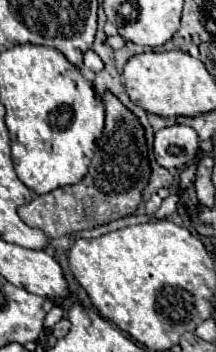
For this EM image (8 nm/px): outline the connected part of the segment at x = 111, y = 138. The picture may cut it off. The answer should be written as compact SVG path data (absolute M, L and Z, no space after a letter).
M104 92L102 100L106 106L106 128L104 136L98 140L98 150L92 158L88 174L78 184L56 188L18 208L18 216L28 226L40 228L48 238L68 236L80 230L90 230L94 224L106 224L116 218L130 216L142 200L142 192L150 178L144 128L112 92Z

